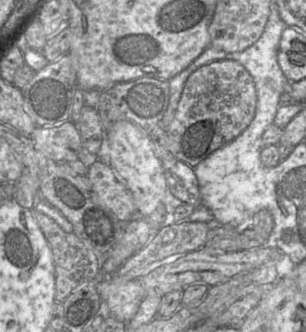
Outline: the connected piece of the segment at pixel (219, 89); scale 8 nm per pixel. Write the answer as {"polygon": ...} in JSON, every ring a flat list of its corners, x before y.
{"polygon":[[218,60,199,67,187,79,174,119,167,128,168,150,177,159,195,168,213,151,238,137,252,122,257,103,250,73,234,60]]}

